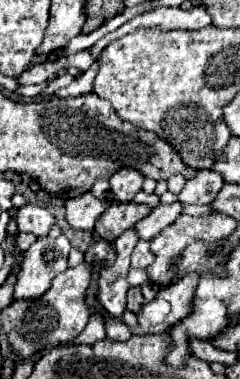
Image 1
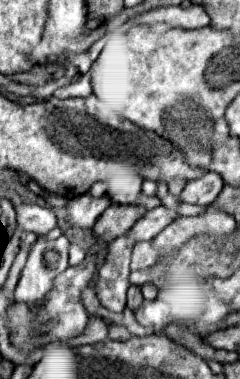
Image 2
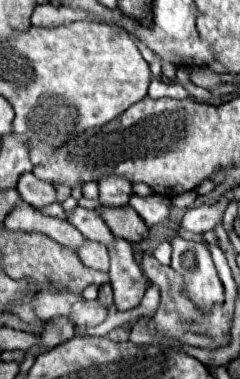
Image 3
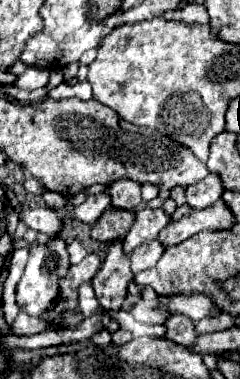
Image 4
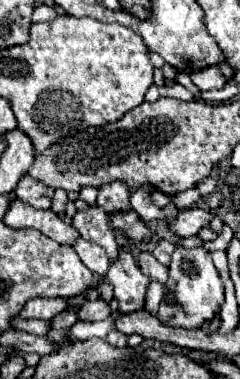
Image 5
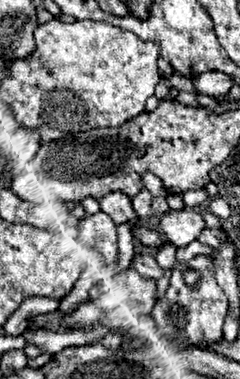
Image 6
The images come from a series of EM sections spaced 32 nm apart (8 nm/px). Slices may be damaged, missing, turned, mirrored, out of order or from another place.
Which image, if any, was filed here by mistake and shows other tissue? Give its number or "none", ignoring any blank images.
none

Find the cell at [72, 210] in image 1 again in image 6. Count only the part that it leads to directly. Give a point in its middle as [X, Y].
[140, 202]

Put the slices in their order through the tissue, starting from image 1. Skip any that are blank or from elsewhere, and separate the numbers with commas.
1, 2, 3, 4, 5, 6

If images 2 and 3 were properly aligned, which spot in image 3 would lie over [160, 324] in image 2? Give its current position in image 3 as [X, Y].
[79, 324]

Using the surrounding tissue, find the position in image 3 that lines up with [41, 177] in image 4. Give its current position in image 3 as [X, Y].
[198, 177]

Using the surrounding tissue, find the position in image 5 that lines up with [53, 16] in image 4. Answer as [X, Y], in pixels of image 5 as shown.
[186, 16]

